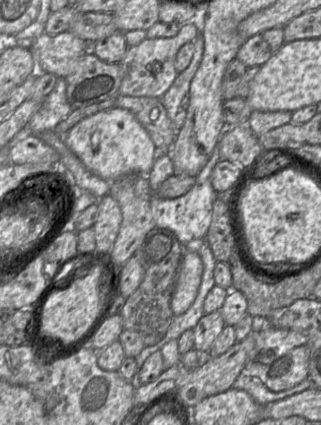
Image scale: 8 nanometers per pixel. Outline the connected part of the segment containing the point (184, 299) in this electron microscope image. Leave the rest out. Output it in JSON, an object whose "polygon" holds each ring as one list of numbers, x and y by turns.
{"polygon":[[185,251,171,298,171,309,175,317,186,312,193,304,202,275,201,257,195,252]]}

